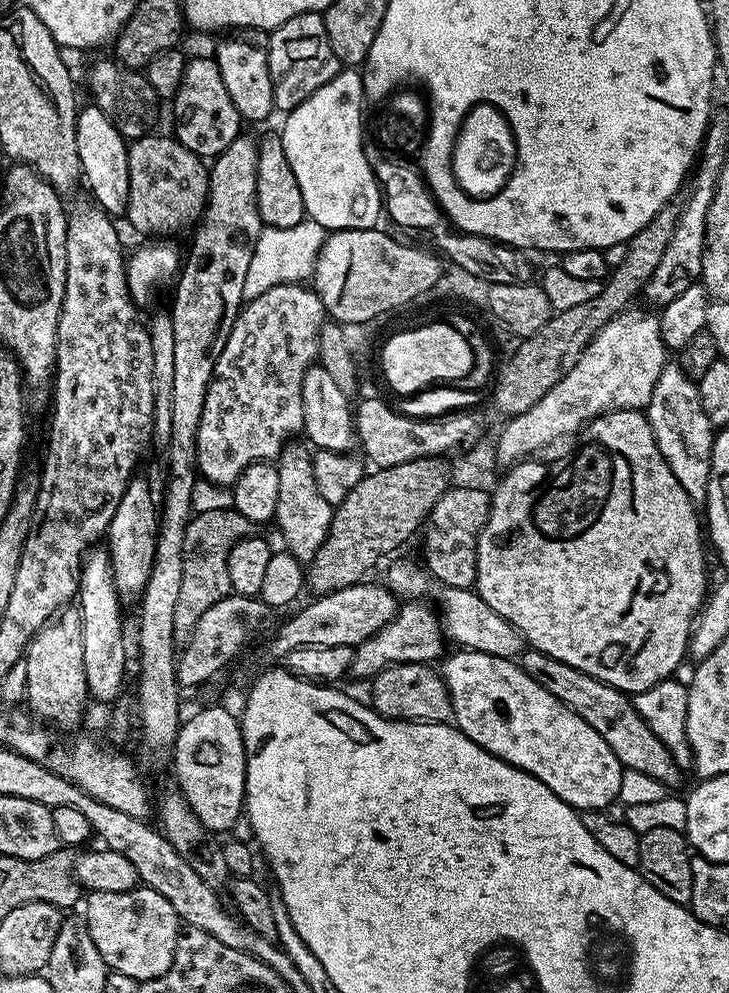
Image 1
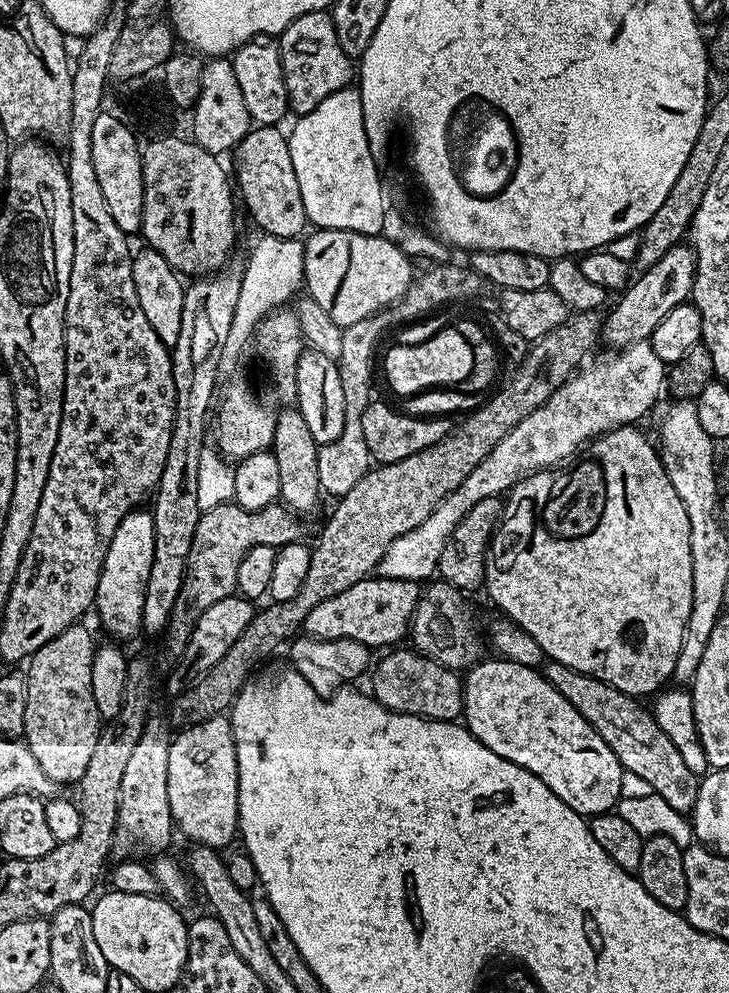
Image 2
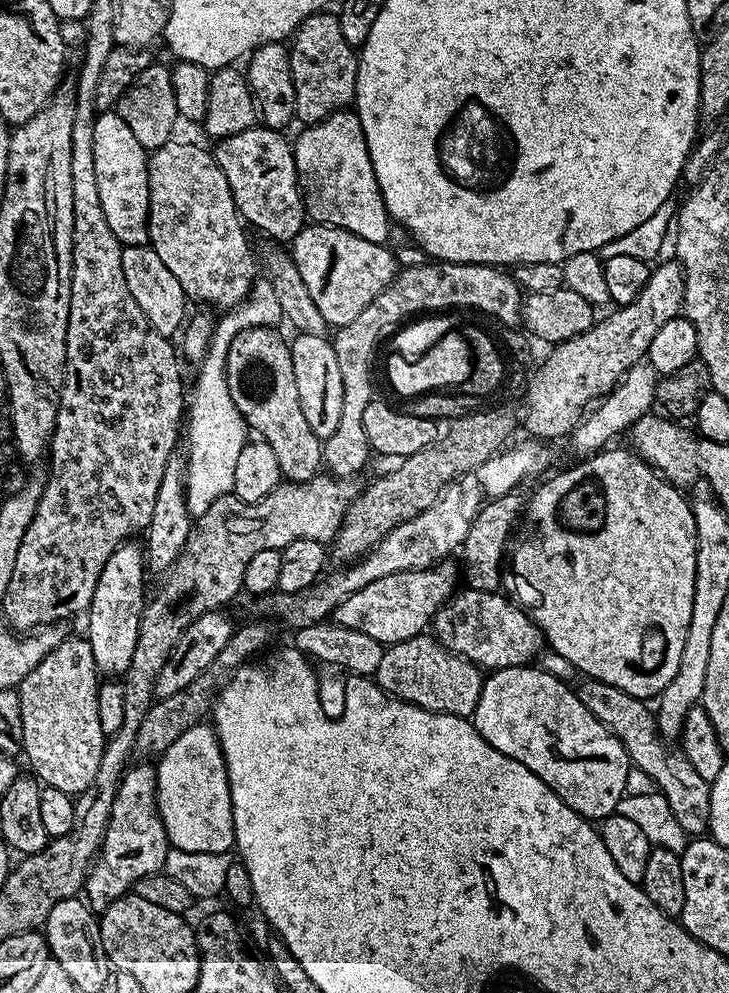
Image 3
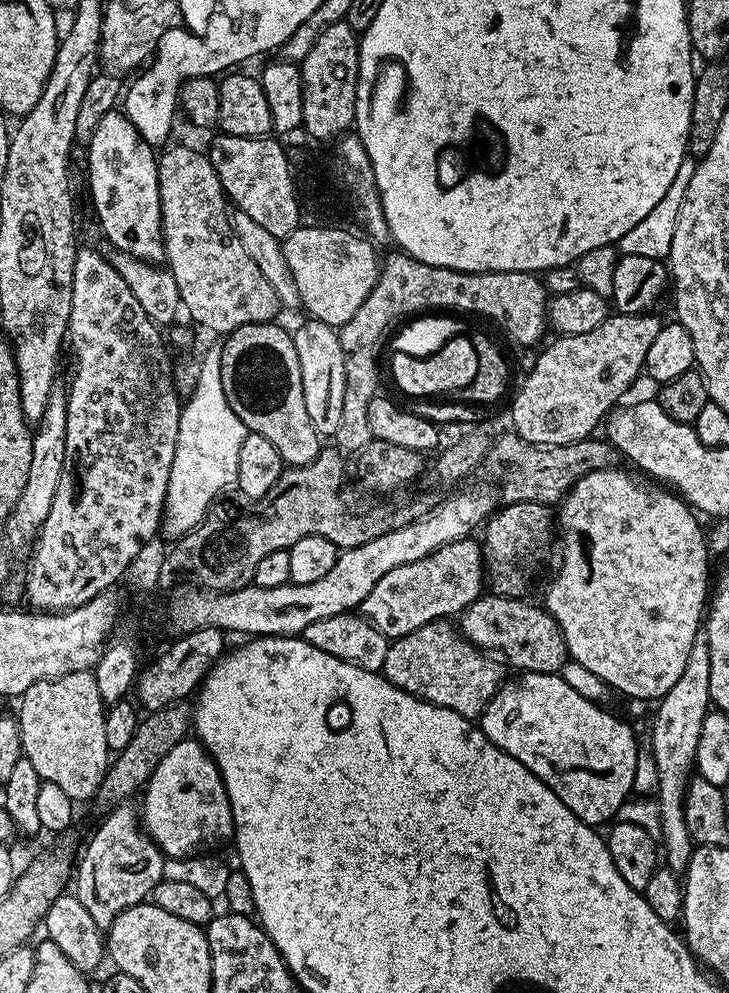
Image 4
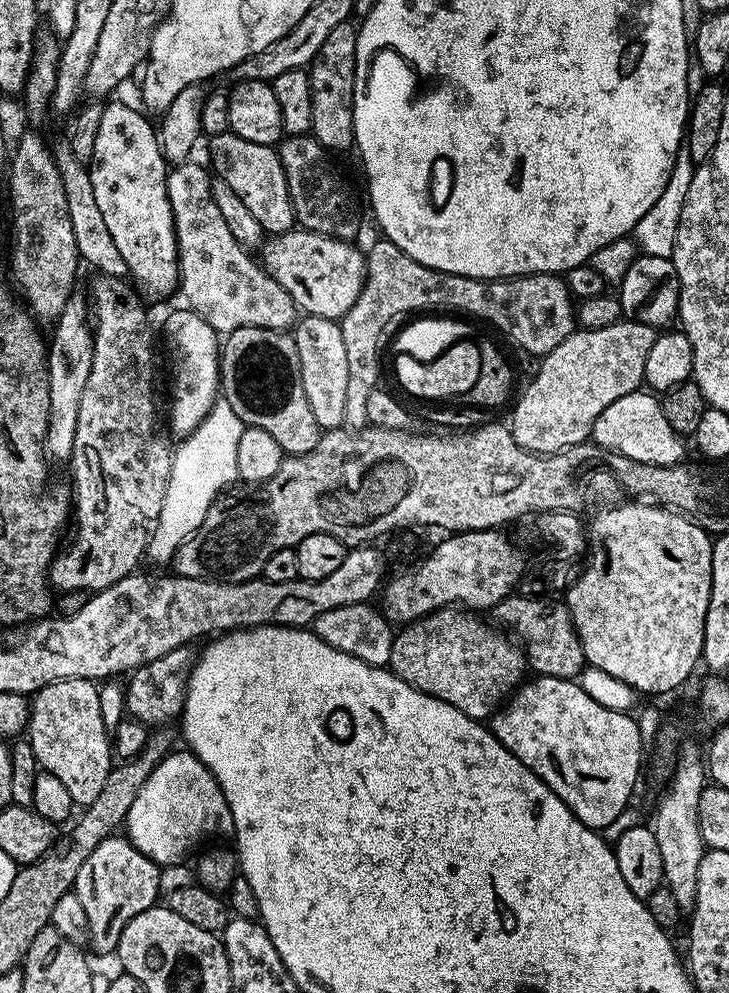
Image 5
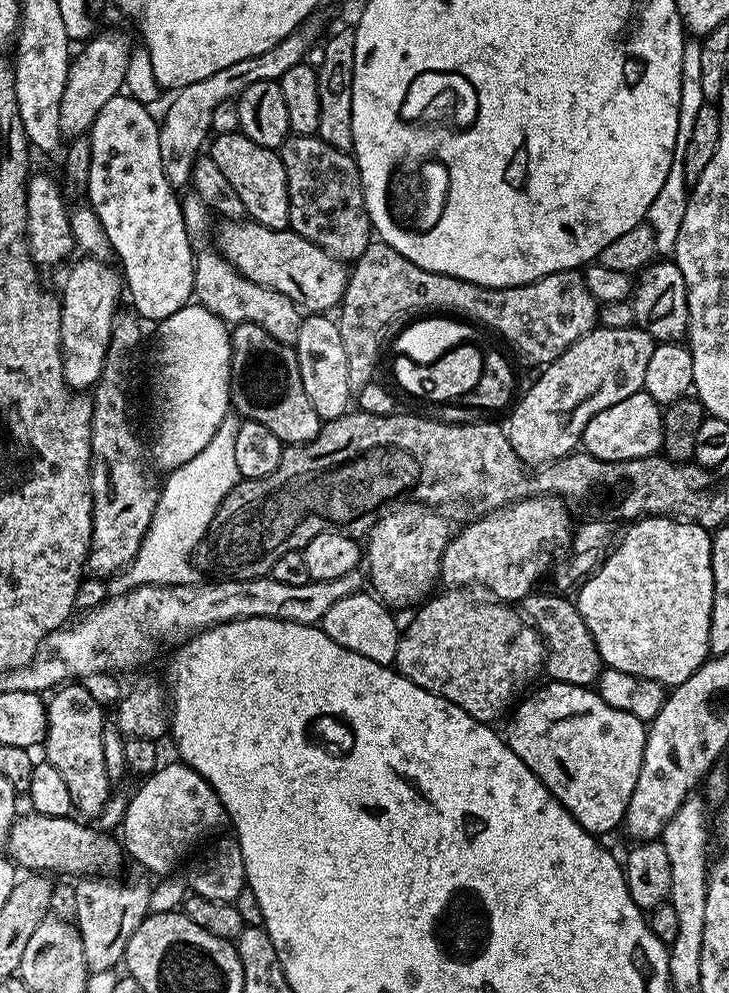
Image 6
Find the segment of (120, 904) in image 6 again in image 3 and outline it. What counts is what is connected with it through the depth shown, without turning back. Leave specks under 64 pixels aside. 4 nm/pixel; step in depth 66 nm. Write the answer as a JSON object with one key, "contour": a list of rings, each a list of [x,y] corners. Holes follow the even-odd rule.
{"contour":[[[138,762],[129,767],[114,798],[114,806],[110,810],[110,822],[106,826],[106,838],[102,842],[99,855],[93,860],[84,887],[87,905],[96,914],[102,914],[115,900],[127,895],[144,877],[155,876],[164,868],[166,854],[170,850],[166,826],[160,817],[156,801],[156,769],[151,763]]]}

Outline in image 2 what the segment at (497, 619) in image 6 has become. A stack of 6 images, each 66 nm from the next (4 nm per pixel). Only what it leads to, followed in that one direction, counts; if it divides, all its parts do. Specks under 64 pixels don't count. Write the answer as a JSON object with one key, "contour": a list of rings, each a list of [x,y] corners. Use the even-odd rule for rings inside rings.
{"contour":[[[408,646],[397,647],[384,655],[388,654],[389,656],[384,656],[381,660],[379,657],[370,672],[371,695],[376,697],[382,707],[401,714],[425,716],[427,720],[456,722],[461,719],[464,710],[464,686],[461,677],[453,669],[442,667]]]}

